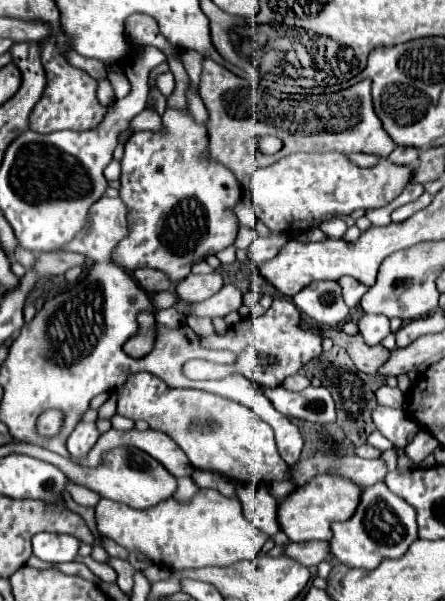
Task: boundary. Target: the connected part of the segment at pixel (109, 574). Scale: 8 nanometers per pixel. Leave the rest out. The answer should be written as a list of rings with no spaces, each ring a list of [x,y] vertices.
[[[78,555],[76,557],[77,562],[84,562],[86,566],[103,582],[114,583],[117,579],[117,574],[114,569],[108,565],[107,563],[100,563],[94,560],[92,557],[82,557]]]

